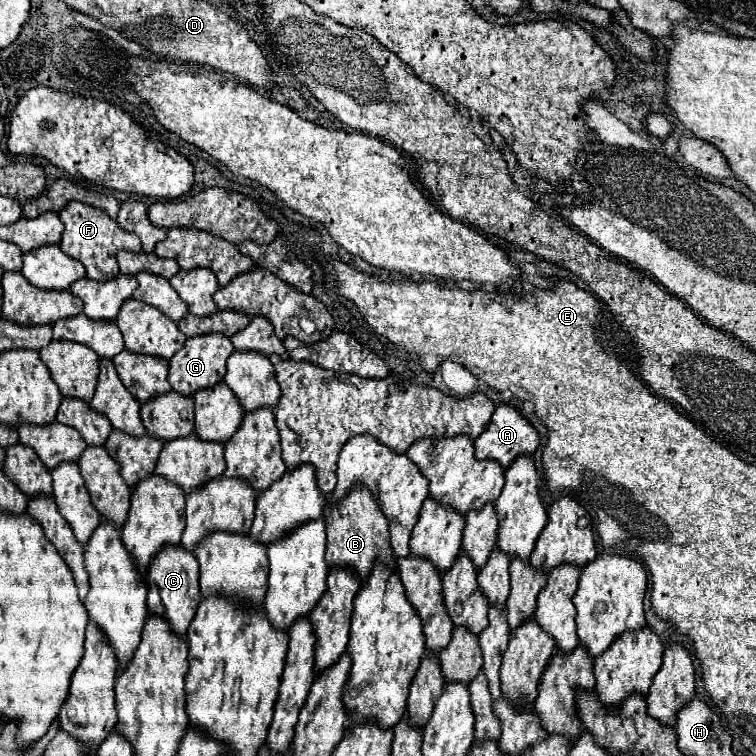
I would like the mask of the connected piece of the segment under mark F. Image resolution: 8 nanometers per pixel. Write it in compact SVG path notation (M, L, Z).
M69 202L61 212L59 218L65 224L63 236L61 236L61 248L67 256L83 262L83 266L87 268L87 276L91 276L91 280L111 280L117 272L117 250L131 250L131 252L139 252L141 250L141 240L139 236L135 236L133 232L123 230L115 220L111 220L107 216L107 212L93 208L89 204L83 202Z

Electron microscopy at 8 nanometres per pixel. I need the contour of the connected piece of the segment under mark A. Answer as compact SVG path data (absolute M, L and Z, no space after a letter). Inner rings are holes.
M499 404L485 432L475 440L477 458L495 458L507 468L519 454L533 454L539 432L513 406Z

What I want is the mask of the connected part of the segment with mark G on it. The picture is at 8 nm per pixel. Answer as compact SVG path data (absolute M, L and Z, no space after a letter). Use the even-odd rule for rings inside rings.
M209 332L207 336L195 336L195 338L187 338L185 346L169 360L169 382L171 388L193 396L197 390L219 384L225 376L225 360L231 356L233 352L233 344L229 336L223 336L219 332Z

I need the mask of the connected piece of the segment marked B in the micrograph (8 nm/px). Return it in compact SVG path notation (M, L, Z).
M353 484L351 490L339 500L331 500L331 494L325 494L323 520L327 522L327 554L325 560L329 566L349 566L361 578L367 578L375 560L385 562L389 568L395 568L395 558L389 546L389 520L381 512L375 496L363 484Z

